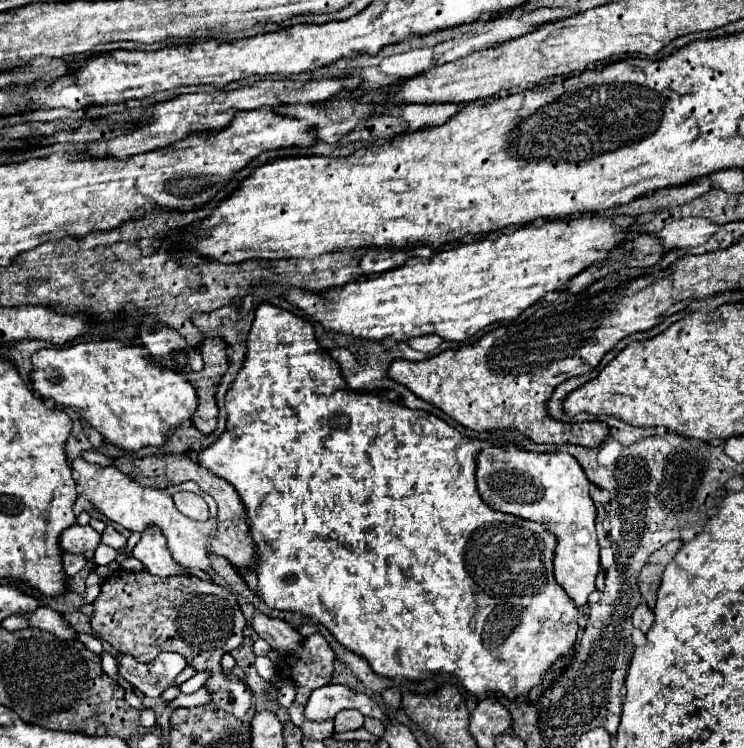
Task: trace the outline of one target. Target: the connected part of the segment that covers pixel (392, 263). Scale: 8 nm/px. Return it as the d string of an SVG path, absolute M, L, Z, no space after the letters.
M371 247L363 253L359 265L365 275L373 275L373 273L383 273L387 269L401 265L411 255L413 255L413 251L389 251L389 249Z

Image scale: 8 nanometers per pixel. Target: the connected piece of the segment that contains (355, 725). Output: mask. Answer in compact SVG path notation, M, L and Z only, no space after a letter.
M355 709L341 710L334 718L335 732L357 730L363 726L364 716Z

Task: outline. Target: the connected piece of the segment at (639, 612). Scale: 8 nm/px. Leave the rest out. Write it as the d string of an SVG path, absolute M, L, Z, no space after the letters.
M639 603L637 609L633 611L633 625L647 633L653 625L653 611L647 607L647 603Z

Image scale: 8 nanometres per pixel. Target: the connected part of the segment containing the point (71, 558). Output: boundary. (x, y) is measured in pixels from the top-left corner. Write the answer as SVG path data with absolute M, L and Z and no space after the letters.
M63 553L63 569L69 577L73 577L75 573L79 573L85 565L87 565L87 557L85 555L73 555L73 553Z

